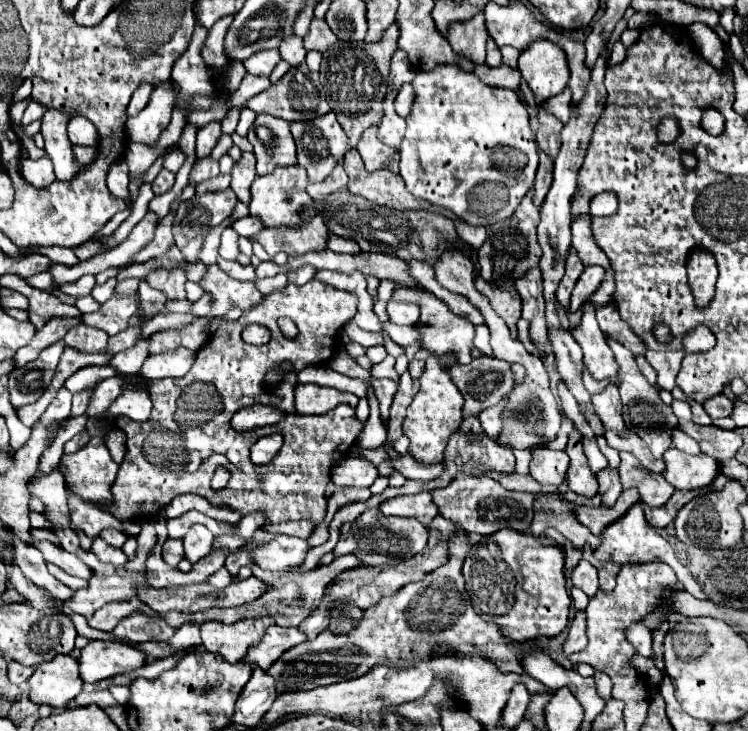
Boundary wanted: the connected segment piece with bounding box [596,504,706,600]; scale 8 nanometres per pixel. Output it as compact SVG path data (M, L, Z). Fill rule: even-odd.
M634 504L624 518L620 518L620 520L614 522L614 524L610 524L610 526L602 532L602 548L600 548L596 554L600 554L600 558L604 558L604 560L612 560L612 562L614 562L616 566L620 566L620 568L622 568L622 566L628 566L628 564L634 566L634 564L648 564L648 562L664 562L664 564L668 564L668 566L676 572L680 584L682 584L692 596L696 596L696 598L700 598L700 600L706 598L706 594L702 592L702 588L698 586L698 582L692 578L692 574L688 572L688 568L678 562L678 558L676 558L674 548L670 546L670 542L664 540L664 538L646 522L640 504Z

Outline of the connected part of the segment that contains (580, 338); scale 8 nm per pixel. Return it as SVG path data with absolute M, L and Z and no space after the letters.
M592 306L584 308L582 322L576 330L572 330L572 336L584 350L584 364L590 370L590 374L596 380L610 380L610 384L618 386L620 378L618 378L616 358L612 354L612 348L606 342L604 332L596 322Z

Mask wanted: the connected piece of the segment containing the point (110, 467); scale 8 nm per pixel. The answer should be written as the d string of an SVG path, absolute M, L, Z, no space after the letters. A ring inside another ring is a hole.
M90 438L88 446L78 450L76 454L64 454L60 462L60 472L66 478L66 484L86 502L98 504L98 506L112 506L112 494L110 488L118 474L118 464L110 458L108 448L104 446L104 438Z

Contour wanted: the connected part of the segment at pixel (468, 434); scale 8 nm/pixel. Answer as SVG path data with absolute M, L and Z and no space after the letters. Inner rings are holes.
M470 416L470 418L466 418L464 422L462 422L462 428L456 432L456 434L452 434L452 438L450 438L450 442L448 442L448 446L446 446L446 454L444 454L444 470L442 470L442 474L436 478L436 480L430 480L430 482L426 482L426 484L420 484L420 482L416 482L416 480L406 480L406 484L402 486L402 488L386 488L382 494L376 494L376 496L372 496L368 502L356 502L356 504L346 504L346 506L342 506L338 512L336 512L336 516L332 518L332 522L330 522L330 528L338 528L338 532L340 532L340 526L344 524L344 522L352 522L356 516L360 516L364 510L368 510L368 508L372 508L372 506L380 506L382 502L386 502L386 500L390 500L390 498L394 498L394 496L400 496L400 494L416 494L416 492L422 492L422 490L436 490L436 488L440 488L440 486L448 486L448 482L452 482L452 478L458 478L458 474L466 474L466 476L486 476L486 474L490 474L490 472L500 472L500 474L512 474L512 472L516 472L516 458L514 458L514 454L512 454L512 450L508 450L506 446L500 446L498 442L496 442L496 438L490 438L490 436L486 436L484 432L482 432L482 428L480 428L480 420L476 418L476 416Z

